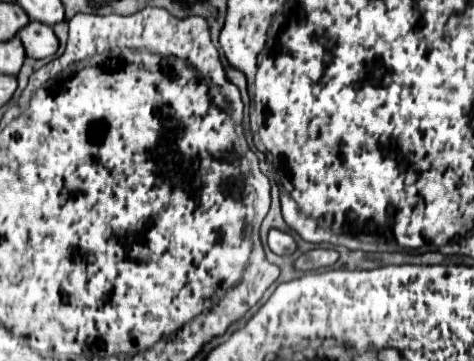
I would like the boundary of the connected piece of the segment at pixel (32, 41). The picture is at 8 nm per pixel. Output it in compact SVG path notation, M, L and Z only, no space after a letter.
M30 21L26 27L18 31L18 37L22 39L26 57L30 59L44 59L56 53L58 49L58 39L52 33L52 27L40 23L40 21Z

